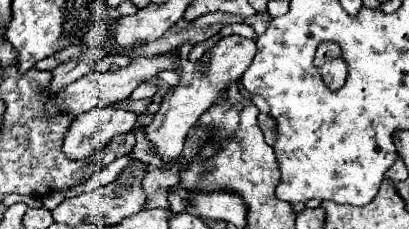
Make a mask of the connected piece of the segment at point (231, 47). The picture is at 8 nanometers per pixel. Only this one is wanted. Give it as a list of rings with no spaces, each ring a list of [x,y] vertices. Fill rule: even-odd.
[[[230,35],[220,39],[210,51],[206,51],[198,61],[188,61],[192,45],[185,43],[179,48],[179,56],[182,59],[182,77],[180,85],[168,89],[164,95],[158,113],[154,115],[154,121],[144,127],[144,137],[154,145],[150,153],[156,153],[164,163],[170,163],[180,157],[184,139],[188,135],[188,129],[196,125],[200,115],[216,105],[220,101],[220,93],[232,83],[238,83],[248,65],[252,63],[256,55],[256,43],[252,39],[240,37],[240,35]],[[200,61],[208,61],[208,69],[200,69]]]

